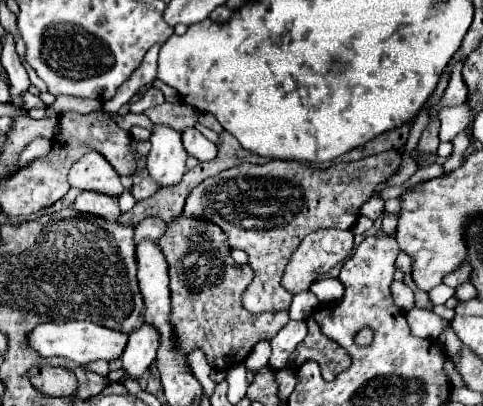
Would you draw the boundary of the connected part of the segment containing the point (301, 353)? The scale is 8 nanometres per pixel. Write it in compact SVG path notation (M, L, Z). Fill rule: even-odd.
M316 320L308 322L308 336L292 352L288 366L300 366L306 360L316 360L322 366L326 380L332 380L338 372L350 366L346 350L342 350L334 340L326 338L322 332L318 332Z

